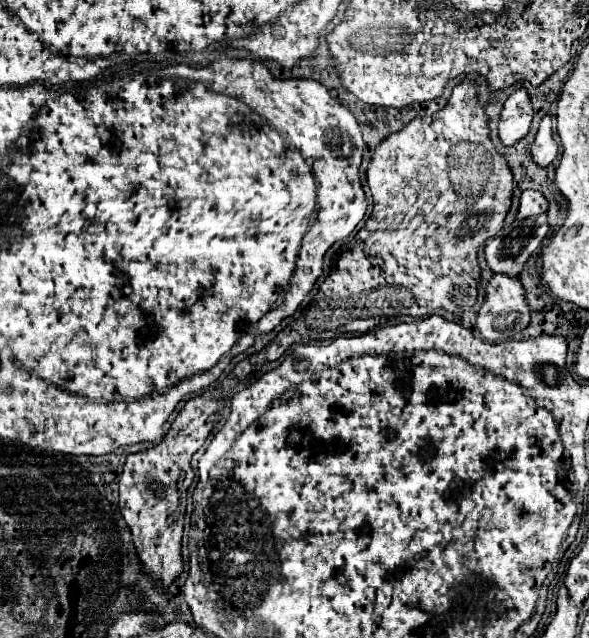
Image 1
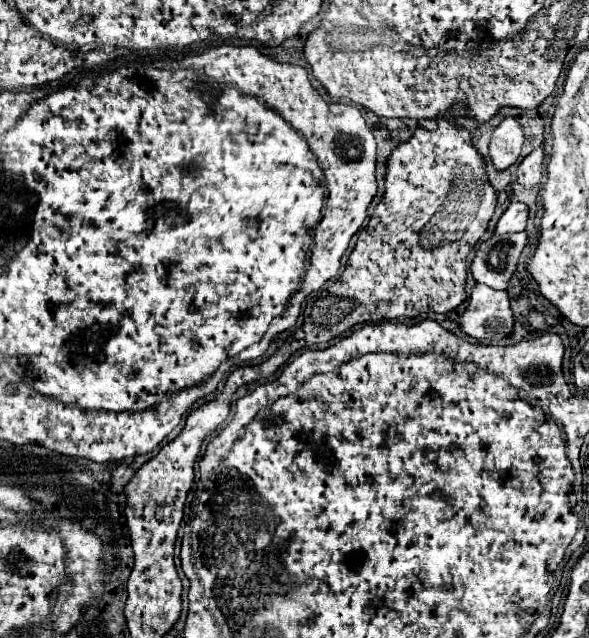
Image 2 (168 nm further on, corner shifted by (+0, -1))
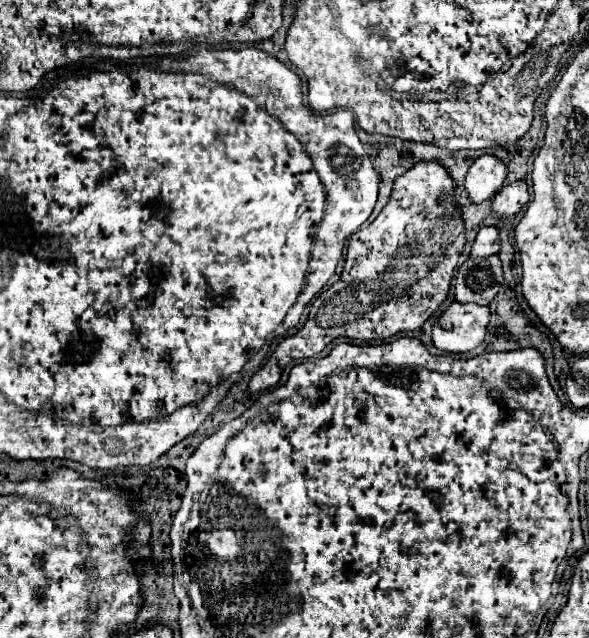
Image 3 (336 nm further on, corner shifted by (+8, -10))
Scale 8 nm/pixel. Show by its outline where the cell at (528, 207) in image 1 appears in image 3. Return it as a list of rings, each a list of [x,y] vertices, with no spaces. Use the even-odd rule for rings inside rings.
[[[481,228],[473,246],[469,258],[487,258],[499,252],[499,228]]]

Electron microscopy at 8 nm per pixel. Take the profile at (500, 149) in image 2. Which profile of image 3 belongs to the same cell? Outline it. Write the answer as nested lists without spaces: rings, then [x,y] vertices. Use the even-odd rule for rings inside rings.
[[[491,154],[479,156],[469,166],[463,184],[471,204],[481,204],[491,196],[495,196],[501,190],[505,176],[507,176],[507,166],[501,160],[497,160]]]

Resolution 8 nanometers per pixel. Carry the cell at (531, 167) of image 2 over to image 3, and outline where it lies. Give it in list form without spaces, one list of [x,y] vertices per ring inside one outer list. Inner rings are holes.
[[[519,180],[509,186],[503,186],[499,190],[499,194],[495,194],[495,198],[491,202],[491,212],[501,218],[515,216],[527,204],[527,200],[529,200],[527,184],[523,180]]]

